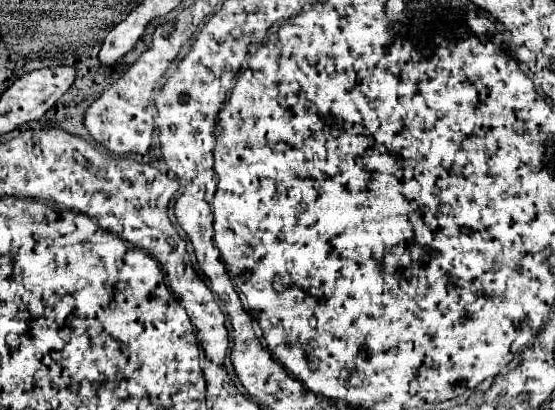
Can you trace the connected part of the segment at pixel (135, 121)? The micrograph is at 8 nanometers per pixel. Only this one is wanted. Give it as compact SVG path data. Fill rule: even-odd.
M109 87L87 107L83 125L89 131L89 137L115 155L147 155L153 135L153 105L123 105L117 101L111 103L111 97L113 95Z

